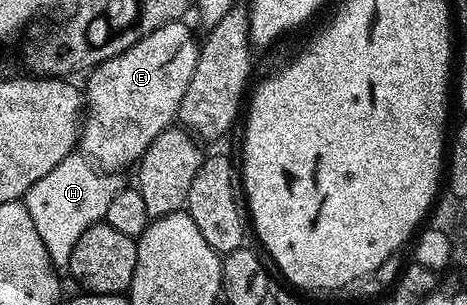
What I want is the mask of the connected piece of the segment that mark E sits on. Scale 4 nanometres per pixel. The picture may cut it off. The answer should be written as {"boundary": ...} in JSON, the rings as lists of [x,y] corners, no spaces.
{"boundary":[[[174,20],[157,30],[144,32],[138,38],[140,40],[129,45],[124,52],[108,60],[100,59],[87,76],[91,77],[87,80],[87,88],[85,84],[85,115],[79,129],[78,147],[82,155],[103,170],[123,170],[119,168],[126,164],[138,165],[153,138],[176,123],[181,98],[185,98],[185,89],[189,86],[189,78],[193,78],[193,70],[197,70],[200,41],[197,36],[195,40],[187,22]]]}

